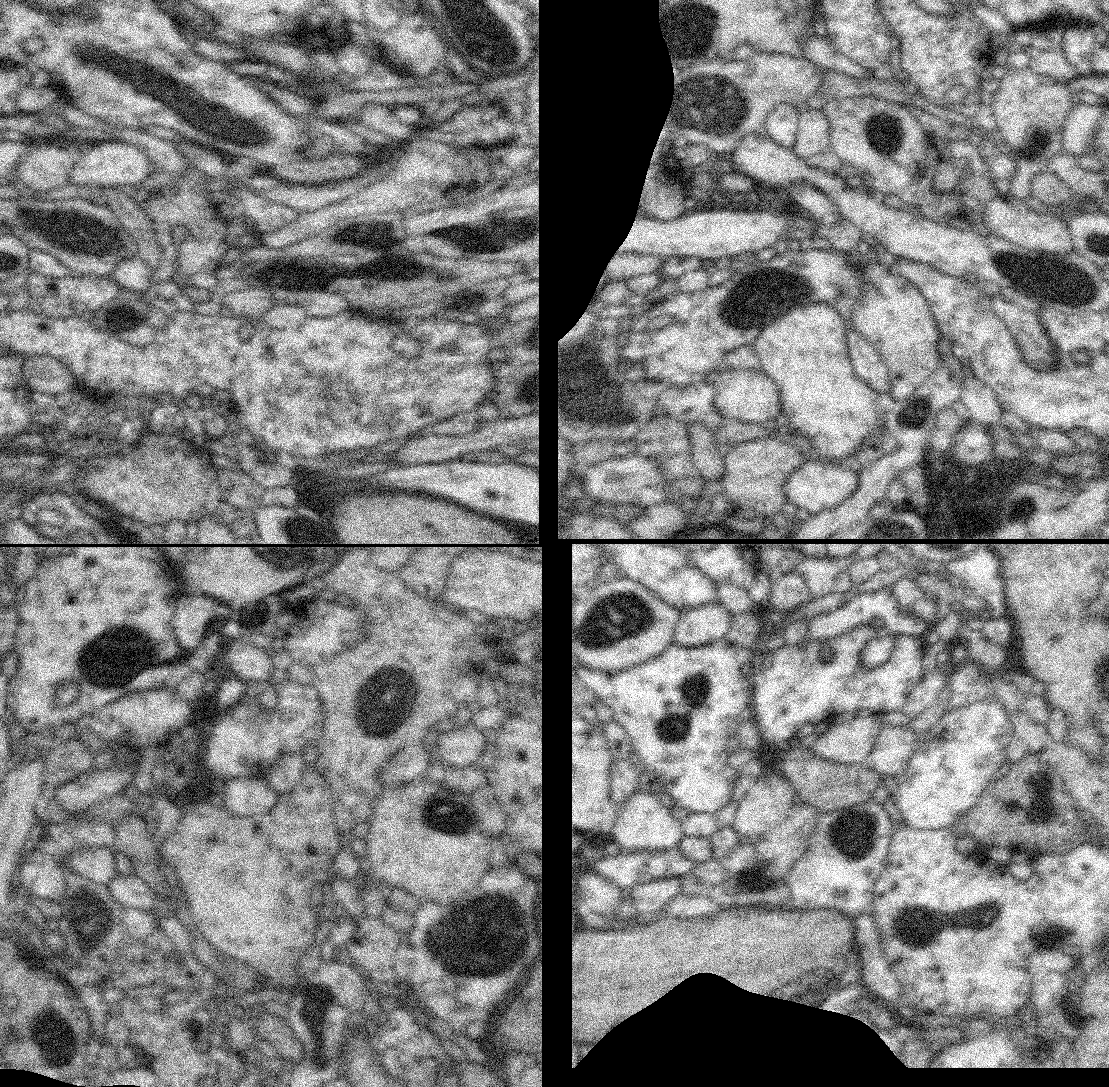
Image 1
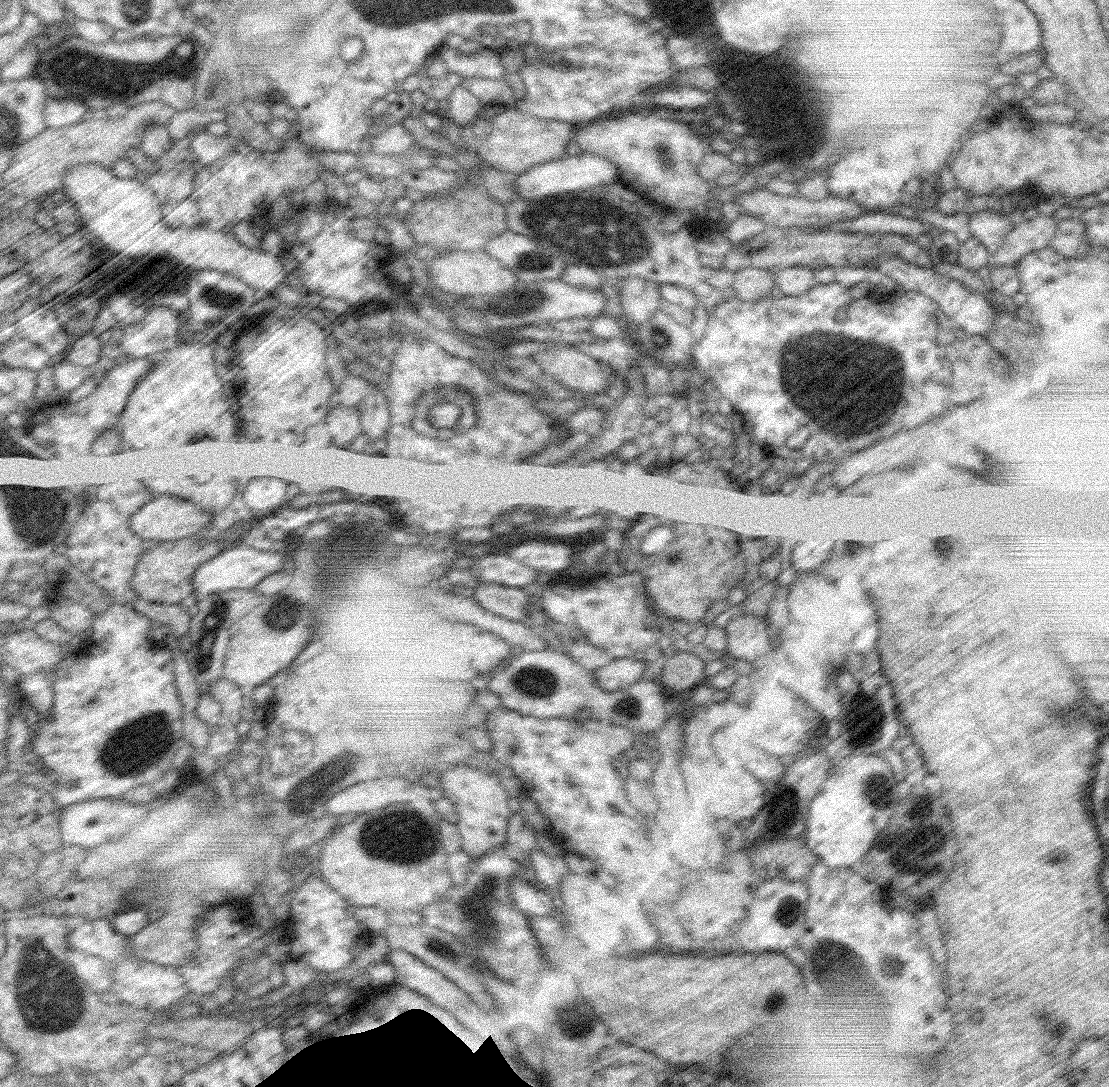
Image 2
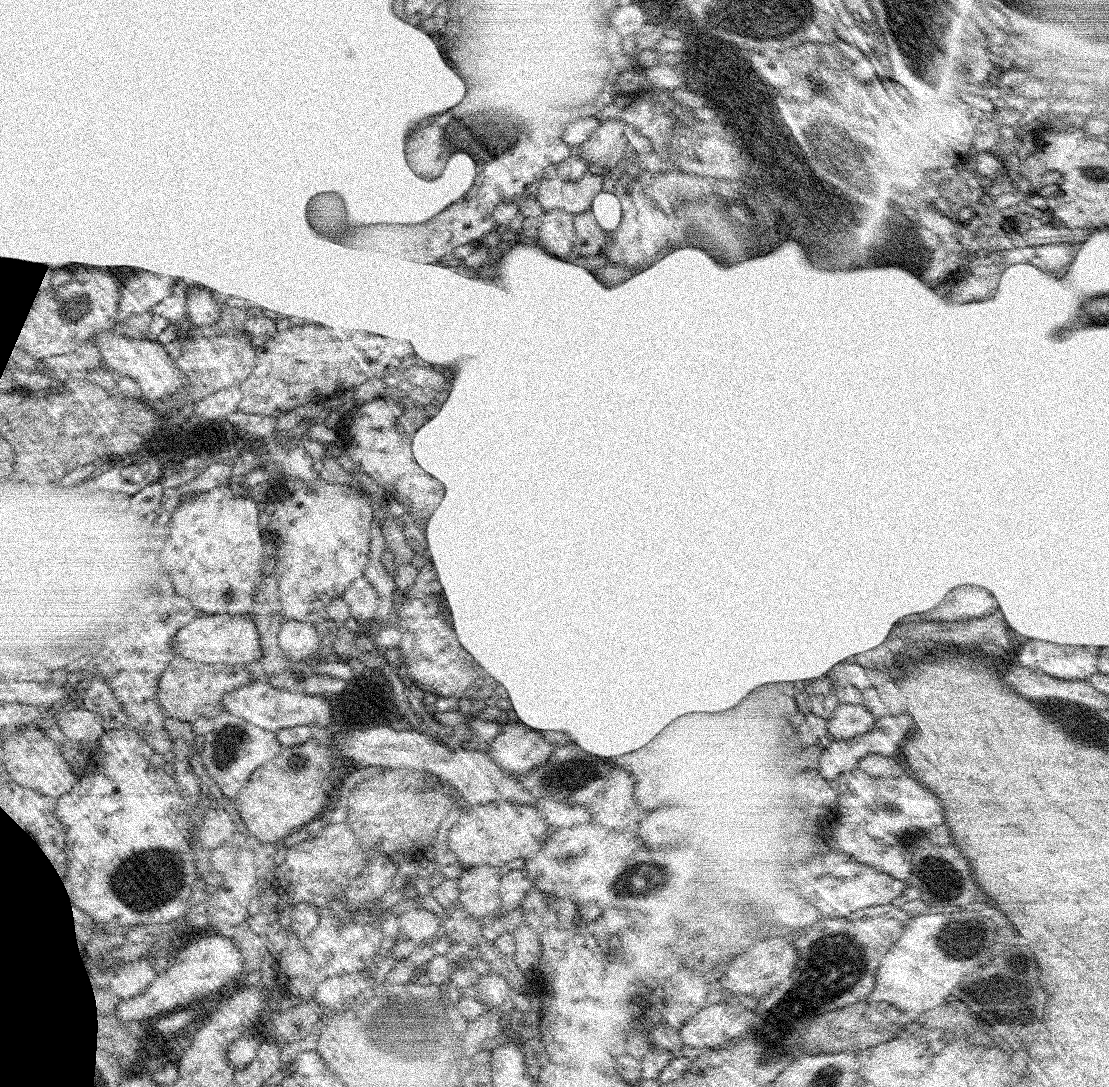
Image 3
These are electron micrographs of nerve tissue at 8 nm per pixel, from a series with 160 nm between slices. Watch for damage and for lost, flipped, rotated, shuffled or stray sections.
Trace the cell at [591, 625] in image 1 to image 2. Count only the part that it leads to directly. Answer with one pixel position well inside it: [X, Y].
[546, 684]

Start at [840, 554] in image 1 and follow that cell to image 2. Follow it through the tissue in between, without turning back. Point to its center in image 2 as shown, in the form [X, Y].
[745, 637]

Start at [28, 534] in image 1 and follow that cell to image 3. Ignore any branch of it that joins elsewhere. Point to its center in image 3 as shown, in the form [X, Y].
[516, 745]

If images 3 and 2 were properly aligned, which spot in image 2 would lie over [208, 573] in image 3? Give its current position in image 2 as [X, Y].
[172, 423]

